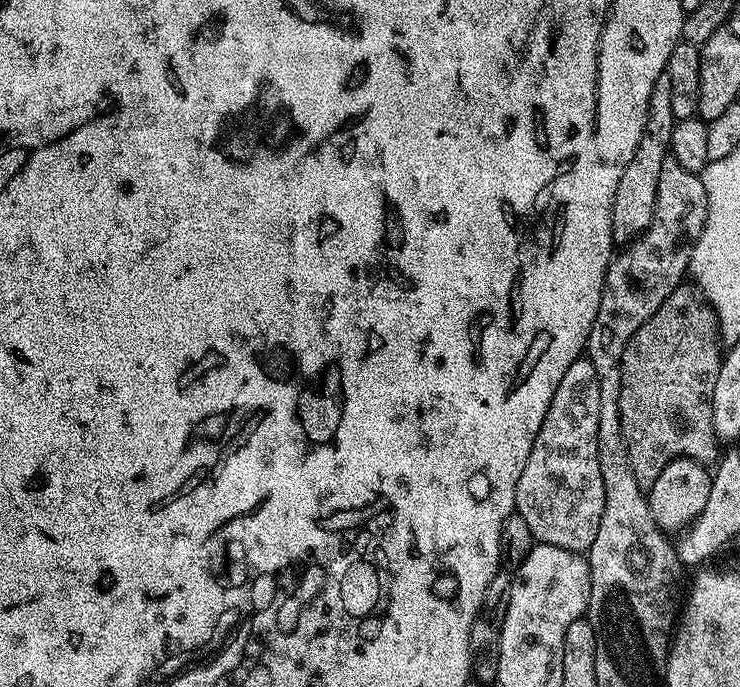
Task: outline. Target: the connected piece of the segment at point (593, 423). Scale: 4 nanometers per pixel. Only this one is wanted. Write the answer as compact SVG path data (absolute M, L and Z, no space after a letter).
M591 360L574 361L550 402L550 410L516 487L515 511L530 526L533 541L587 553L598 538L606 486L600 465L600 382Z

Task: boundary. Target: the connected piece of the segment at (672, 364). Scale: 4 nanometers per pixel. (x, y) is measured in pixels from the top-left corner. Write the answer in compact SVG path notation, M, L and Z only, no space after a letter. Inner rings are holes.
M681 286L670 294L670 298L666 298L666 302L662 302L662 306L658 306L655 314L637 330L634 338L630 338L626 350L620 355L620 373L622 374L620 421L624 430L624 440L628 443L632 472L641 486L651 486L658 476L666 470L668 463L672 460L677 460L679 456L689 456L691 460L709 462L708 460L713 459L712 461L715 461L721 455L722 444L718 439L716 427L714 426L714 390L718 382L718 370L722 359L722 347L720 348L720 344L722 345L722 337L720 334L720 321L716 318L716 309L705 300L704 293L699 288Z

